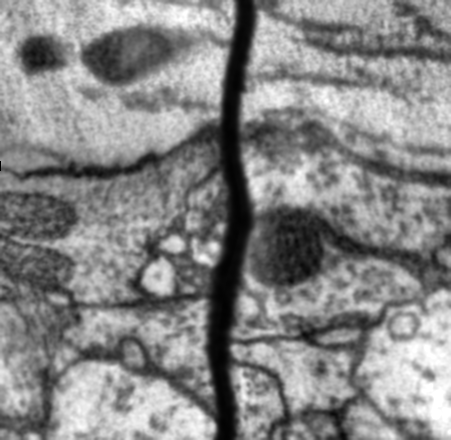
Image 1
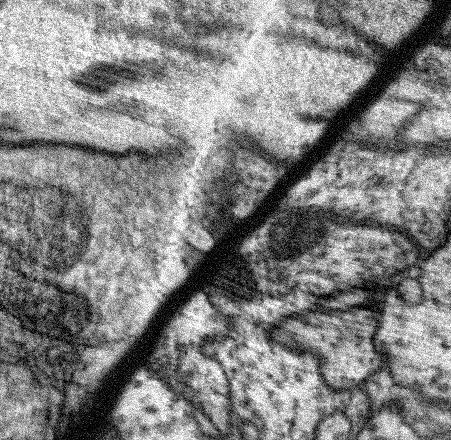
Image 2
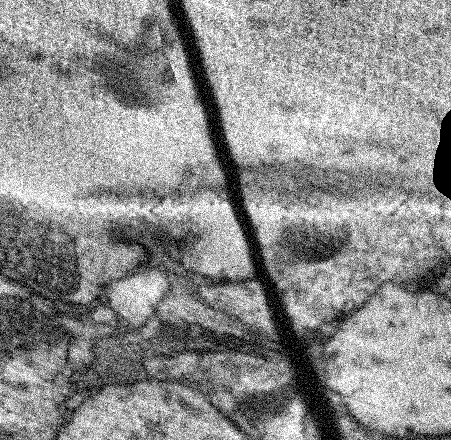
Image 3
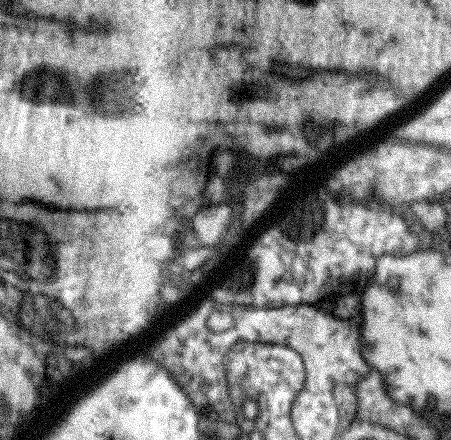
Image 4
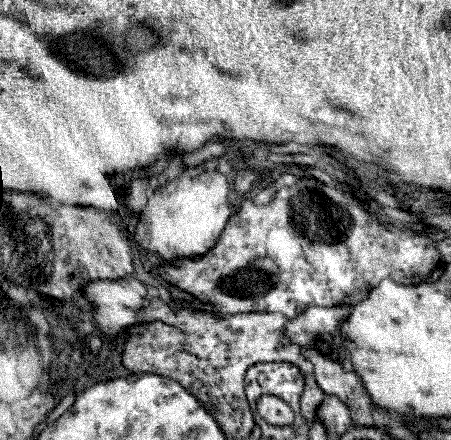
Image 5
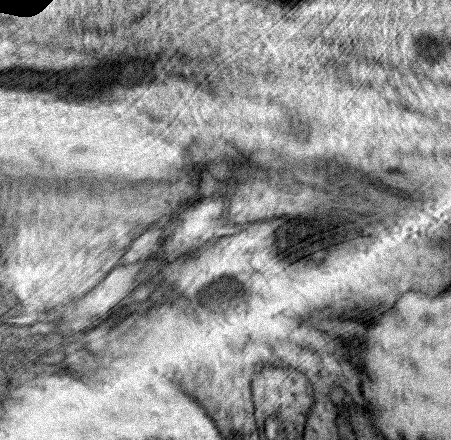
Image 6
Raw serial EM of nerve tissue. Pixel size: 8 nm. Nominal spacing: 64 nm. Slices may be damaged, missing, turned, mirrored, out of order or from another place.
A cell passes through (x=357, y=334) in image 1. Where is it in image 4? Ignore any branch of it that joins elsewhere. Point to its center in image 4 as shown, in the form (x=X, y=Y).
(x=345, y=306)

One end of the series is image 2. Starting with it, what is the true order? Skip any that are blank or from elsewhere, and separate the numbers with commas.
2, 1, 4, 6, 5, 3

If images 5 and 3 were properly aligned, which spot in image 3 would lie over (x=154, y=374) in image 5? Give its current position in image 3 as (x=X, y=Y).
(x=178, y=381)

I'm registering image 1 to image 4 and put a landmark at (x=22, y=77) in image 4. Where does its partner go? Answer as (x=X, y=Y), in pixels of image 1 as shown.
(x=19, y=43)

